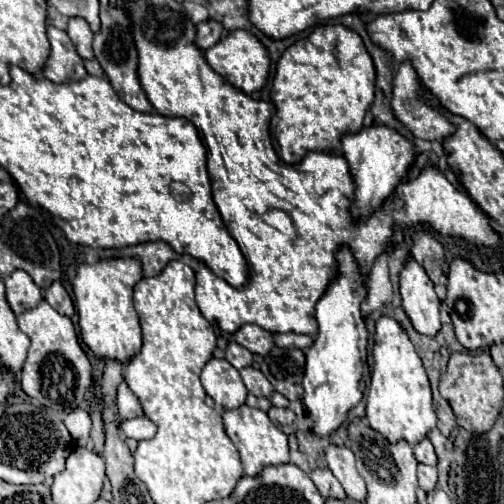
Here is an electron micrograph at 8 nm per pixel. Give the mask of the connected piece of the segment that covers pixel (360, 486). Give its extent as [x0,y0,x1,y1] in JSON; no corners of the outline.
[324,444,366,502]

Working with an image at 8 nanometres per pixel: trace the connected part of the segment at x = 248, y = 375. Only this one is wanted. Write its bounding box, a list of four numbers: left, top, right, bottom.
[240,368,274,398]

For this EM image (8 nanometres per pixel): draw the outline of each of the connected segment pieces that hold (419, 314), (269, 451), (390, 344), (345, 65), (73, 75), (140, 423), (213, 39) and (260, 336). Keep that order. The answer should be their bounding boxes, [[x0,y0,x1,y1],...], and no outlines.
[[400,256,442,336],[222,404,288,476],[366,316,436,446],[270,26,374,164],[42,18,86,84],[120,418,156,440],[194,20,222,52],[232,324,274,356]]

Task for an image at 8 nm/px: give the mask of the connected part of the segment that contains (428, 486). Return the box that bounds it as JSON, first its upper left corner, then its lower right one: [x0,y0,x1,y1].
[418,464,436,492]

